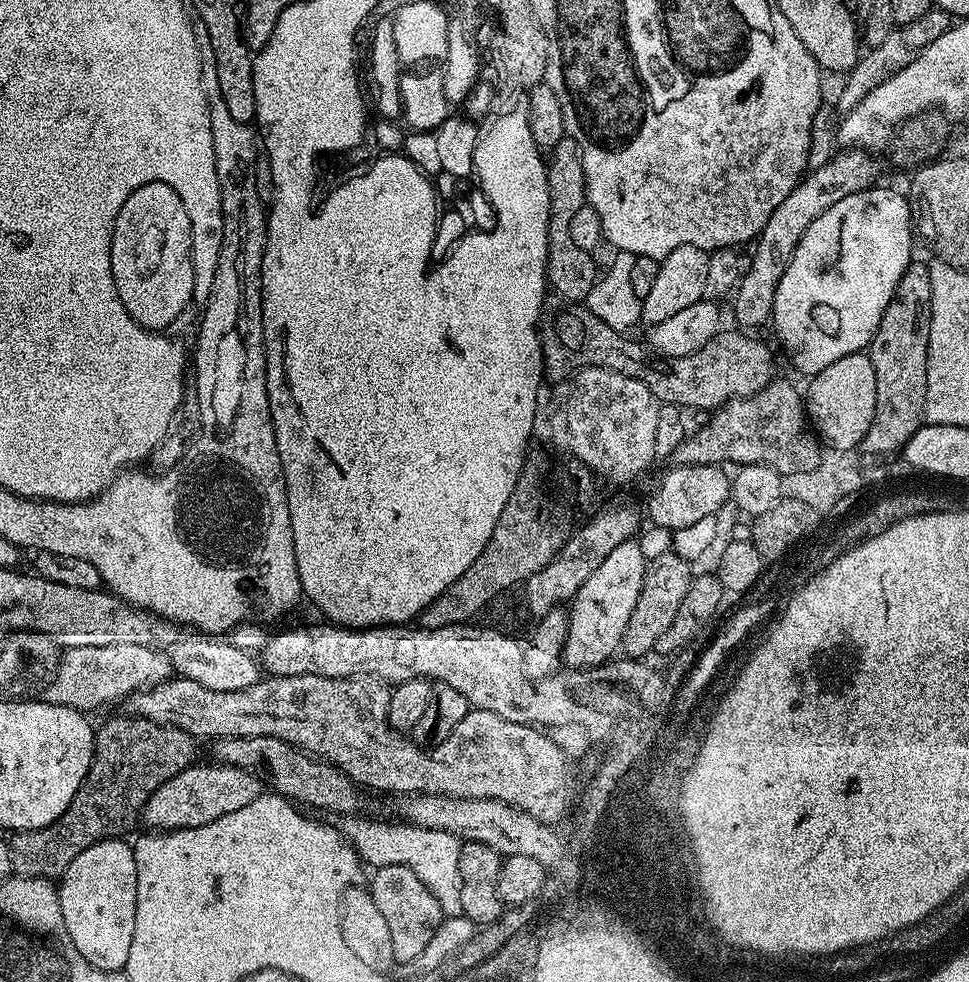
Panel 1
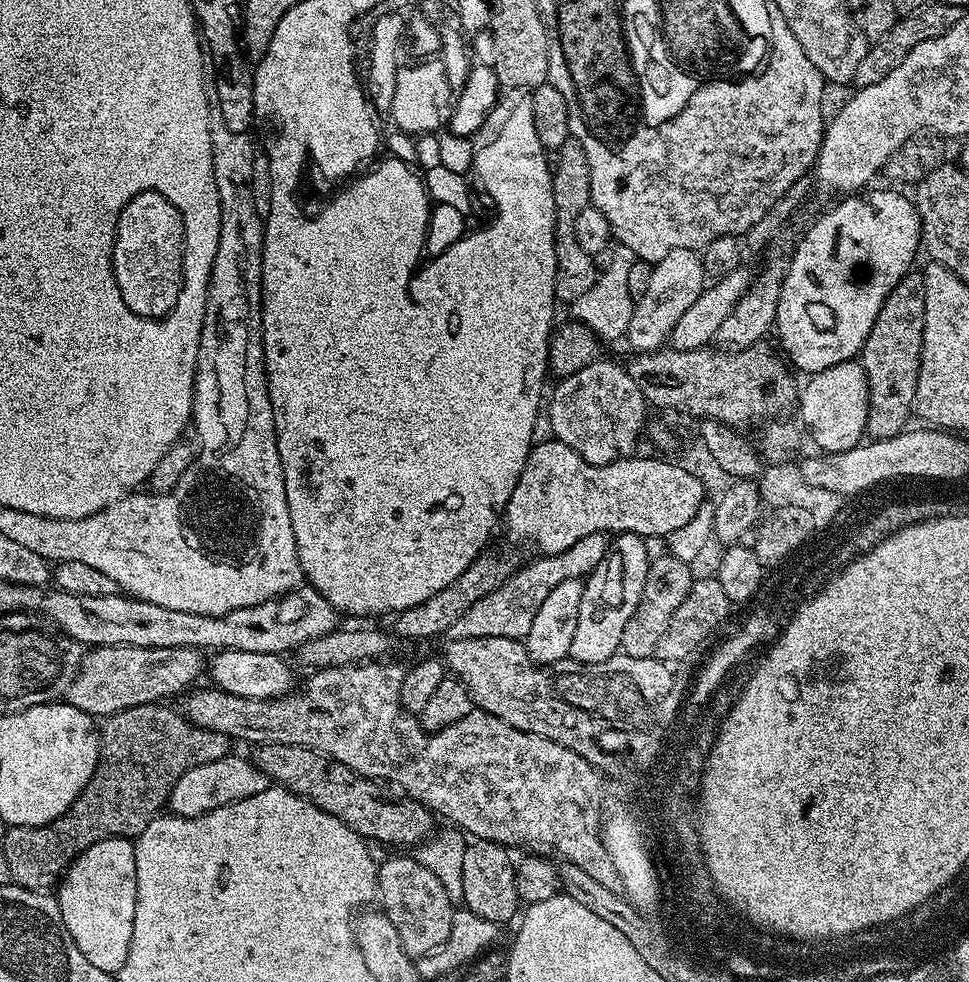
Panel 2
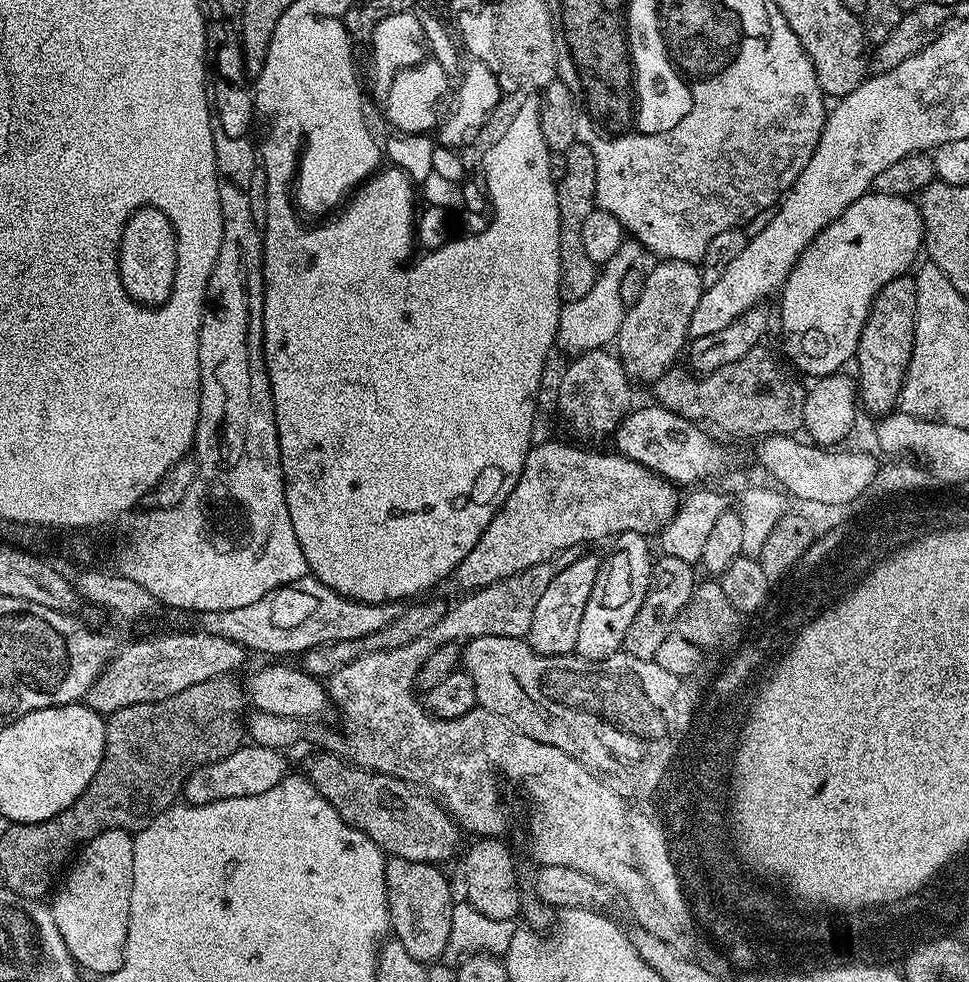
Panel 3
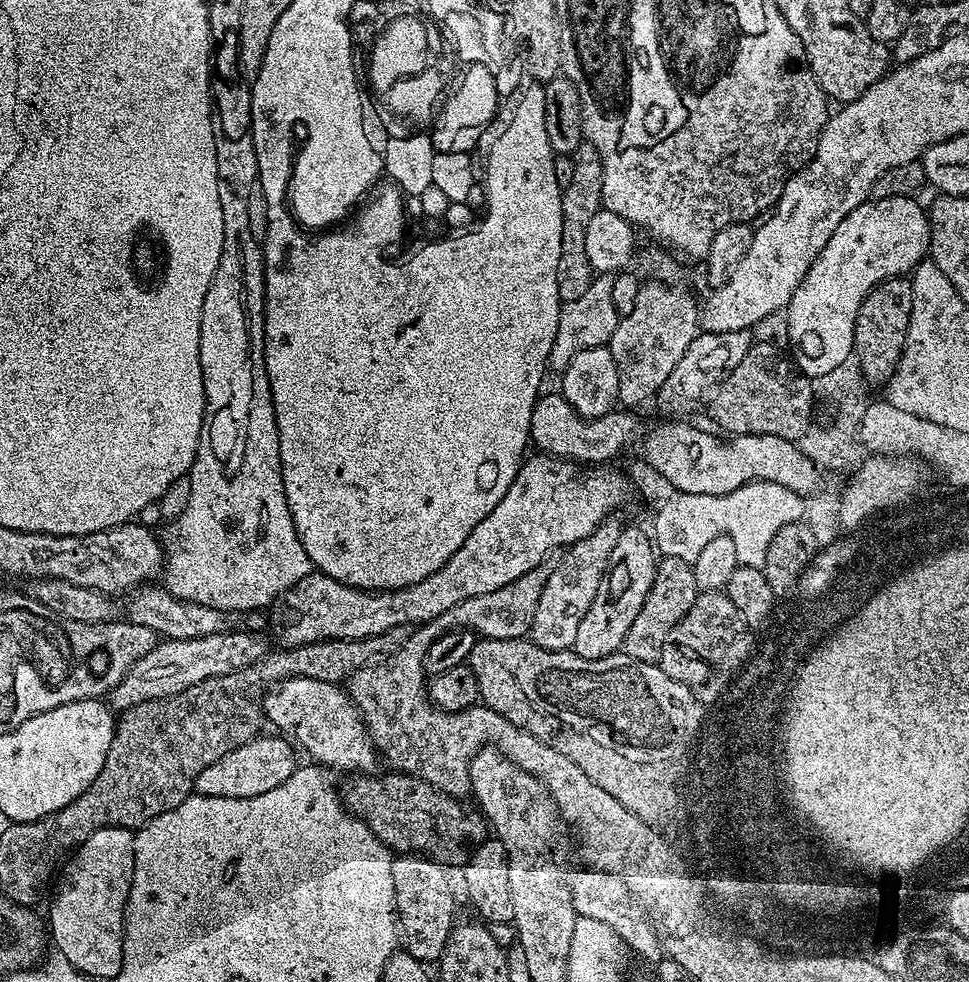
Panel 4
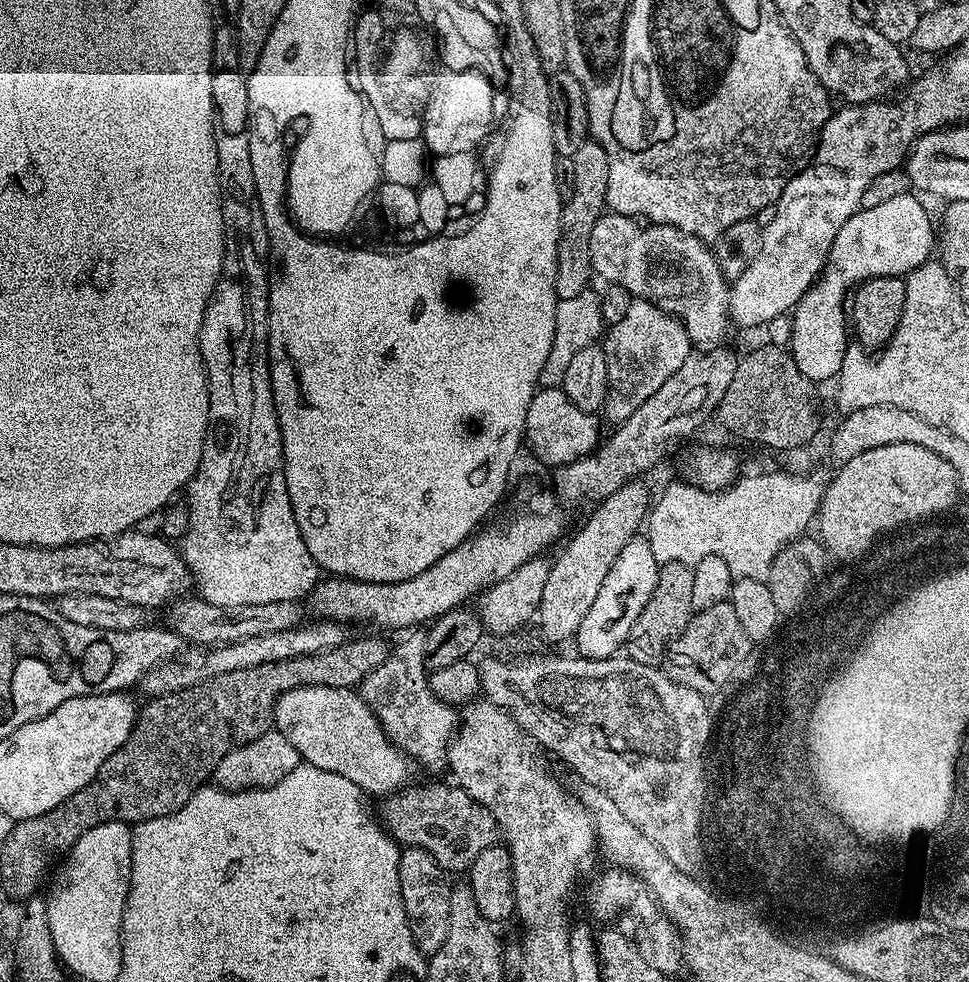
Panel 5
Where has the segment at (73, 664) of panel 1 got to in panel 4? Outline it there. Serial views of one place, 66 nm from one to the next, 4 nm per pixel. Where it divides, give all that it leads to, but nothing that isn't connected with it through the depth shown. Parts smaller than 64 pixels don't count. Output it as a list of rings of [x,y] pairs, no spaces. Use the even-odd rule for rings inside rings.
[[[237,630],[206,634],[206,638],[161,639],[154,650],[138,658],[138,662],[134,662],[122,682],[112,688],[111,707],[123,710],[138,706],[138,702],[170,698],[174,694],[182,694],[182,690],[190,690],[190,686],[198,686],[198,682],[206,682],[206,678],[218,678],[222,674],[234,674],[234,670],[246,670],[246,666],[254,666],[254,662],[258,662],[270,650],[269,637],[265,636],[260,632]]]

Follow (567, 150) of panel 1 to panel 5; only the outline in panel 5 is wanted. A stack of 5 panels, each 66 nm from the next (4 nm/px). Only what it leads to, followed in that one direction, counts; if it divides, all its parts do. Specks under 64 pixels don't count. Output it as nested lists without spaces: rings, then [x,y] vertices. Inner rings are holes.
[[[590,138],[582,142],[582,147],[571,158],[574,162],[574,194],[563,201],[560,209],[560,237],[556,251],[556,294],[561,300],[589,291],[588,279],[594,276],[590,262],[590,233],[594,230],[594,222],[605,215],[606,186],[610,182],[610,158],[597,140]]]

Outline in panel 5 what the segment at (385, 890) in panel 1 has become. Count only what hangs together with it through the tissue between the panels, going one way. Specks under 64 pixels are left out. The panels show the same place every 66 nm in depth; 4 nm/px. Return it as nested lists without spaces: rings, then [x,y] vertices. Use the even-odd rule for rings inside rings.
[[[405,847],[400,853],[398,878],[402,886],[402,906],[406,906],[410,934],[418,950],[421,954],[431,954],[442,950],[442,942],[446,942],[446,934],[450,930],[452,884],[449,877],[426,850]]]

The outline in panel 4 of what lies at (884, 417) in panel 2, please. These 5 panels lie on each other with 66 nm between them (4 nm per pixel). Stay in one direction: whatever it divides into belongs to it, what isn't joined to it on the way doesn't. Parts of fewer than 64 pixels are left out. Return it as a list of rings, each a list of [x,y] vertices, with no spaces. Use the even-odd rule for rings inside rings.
[[[903,276],[884,280],[878,286],[874,286],[870,294],[866,294],[858,310],[852,347],[861,359],[861,374],[869,385],[887,385],[888,379],[894,374],[904,349],[911,309],[912,282]]]

